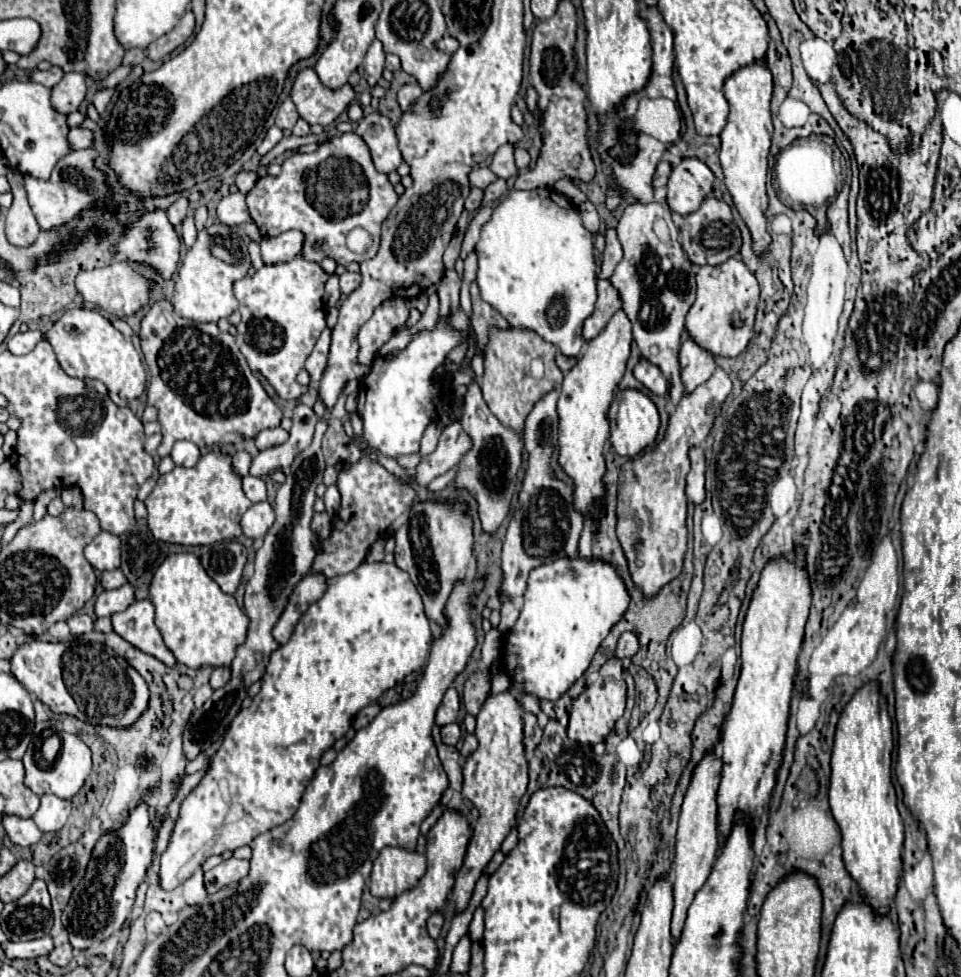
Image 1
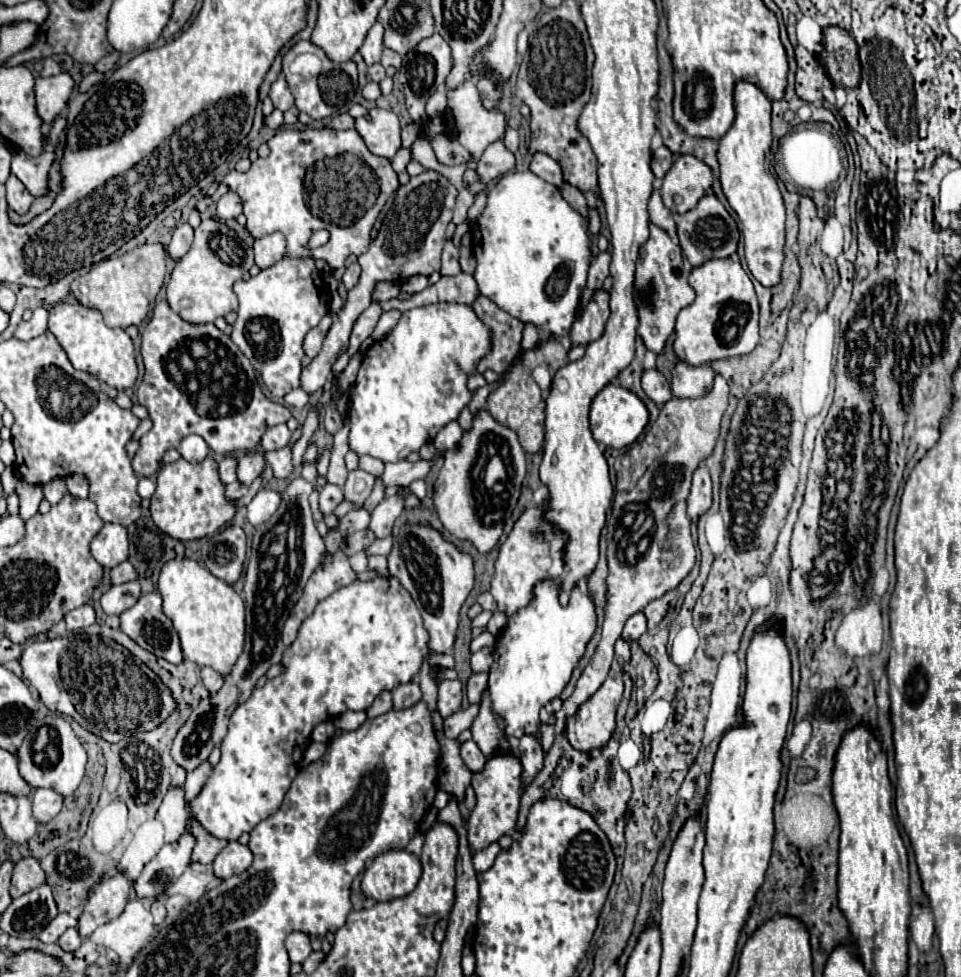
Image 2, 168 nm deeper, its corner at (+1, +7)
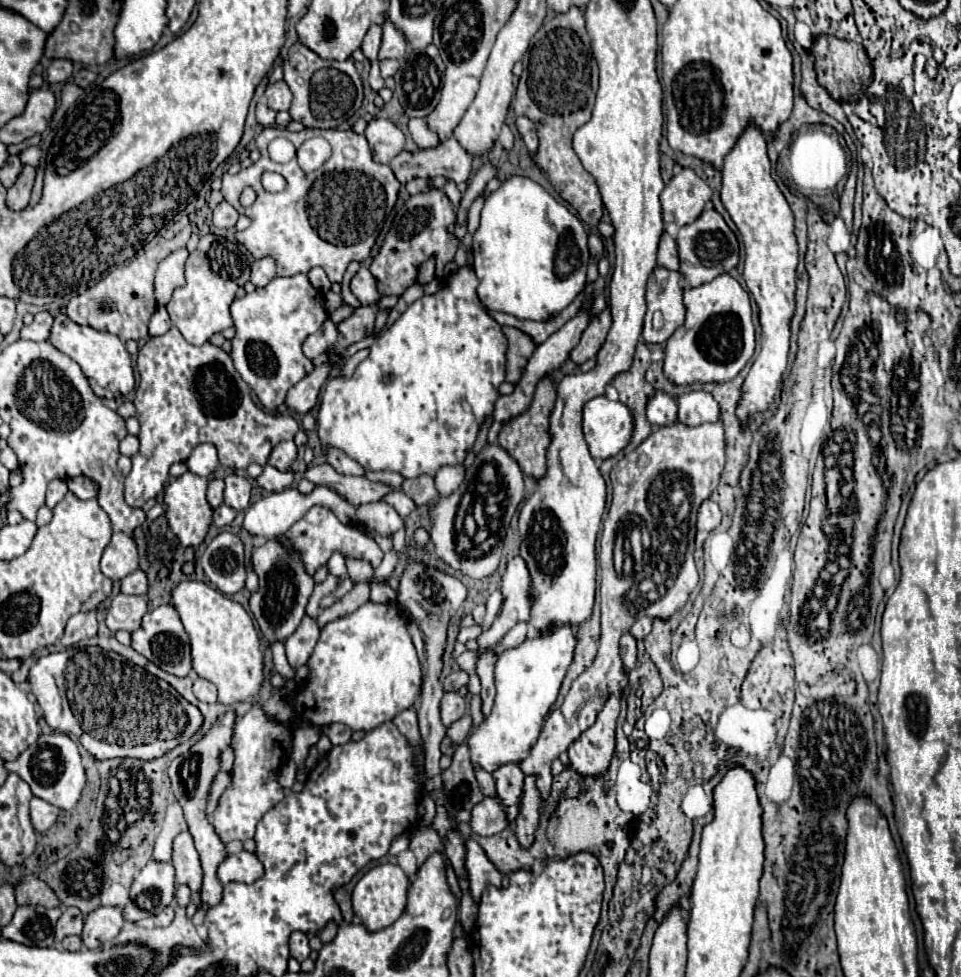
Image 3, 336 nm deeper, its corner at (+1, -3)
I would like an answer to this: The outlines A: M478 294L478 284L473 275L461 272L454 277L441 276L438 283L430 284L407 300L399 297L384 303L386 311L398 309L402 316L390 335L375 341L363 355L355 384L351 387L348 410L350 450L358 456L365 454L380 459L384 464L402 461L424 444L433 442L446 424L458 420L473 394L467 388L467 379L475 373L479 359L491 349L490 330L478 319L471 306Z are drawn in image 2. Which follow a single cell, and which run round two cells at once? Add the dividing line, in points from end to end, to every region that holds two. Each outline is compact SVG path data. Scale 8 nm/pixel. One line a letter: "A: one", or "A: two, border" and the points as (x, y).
A: two, border (470, 305), (444, 301), (417, 306), (402, 312)

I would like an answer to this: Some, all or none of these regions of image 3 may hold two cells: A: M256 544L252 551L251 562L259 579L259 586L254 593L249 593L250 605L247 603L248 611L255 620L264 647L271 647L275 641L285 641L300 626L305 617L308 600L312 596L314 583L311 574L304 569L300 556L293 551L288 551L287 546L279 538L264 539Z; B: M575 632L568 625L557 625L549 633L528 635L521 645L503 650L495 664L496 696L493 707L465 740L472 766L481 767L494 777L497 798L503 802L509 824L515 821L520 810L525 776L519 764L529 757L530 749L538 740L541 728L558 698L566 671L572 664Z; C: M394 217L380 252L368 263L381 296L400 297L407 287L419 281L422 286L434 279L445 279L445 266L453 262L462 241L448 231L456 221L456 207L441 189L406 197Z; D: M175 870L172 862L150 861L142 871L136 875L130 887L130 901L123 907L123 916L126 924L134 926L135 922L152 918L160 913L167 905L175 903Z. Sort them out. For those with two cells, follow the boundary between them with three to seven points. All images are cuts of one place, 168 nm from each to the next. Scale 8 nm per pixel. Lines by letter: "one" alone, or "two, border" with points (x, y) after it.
A: one
B: two, border (518, 764), (502, 764), (491, 773)
C: two, border (435, 278), (434, 257), (431, 255), (419, 266), (417, 280)
D: one

